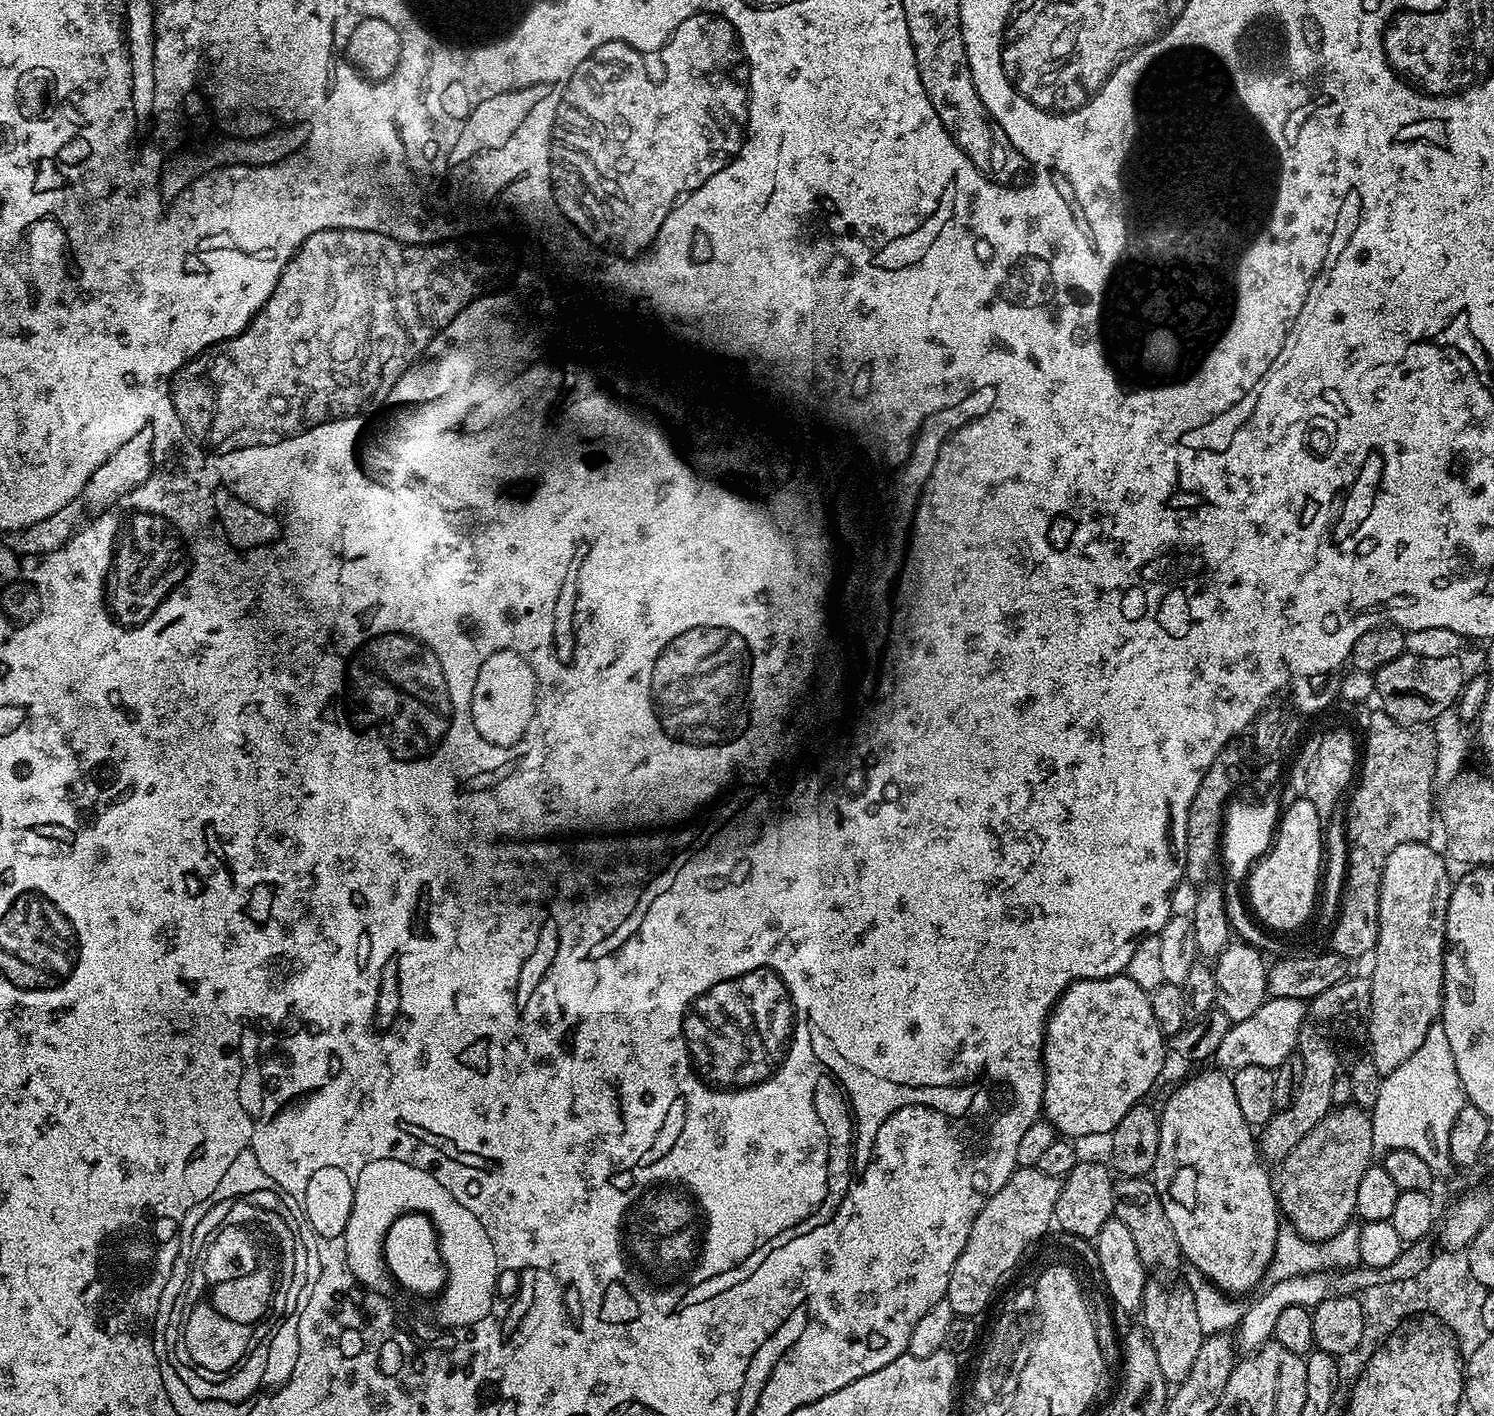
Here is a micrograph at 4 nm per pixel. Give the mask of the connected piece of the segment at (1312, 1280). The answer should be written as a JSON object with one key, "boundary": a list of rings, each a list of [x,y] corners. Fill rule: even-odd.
{"boundary":[[[1419,1240],[1409,1244],[1403,1249],[1403,1252],[1398,1254],[1398,1258],[1394,1262],[1388,1266],[1382,1266],[1381,1269],[1353,1266],[1331,1272],[1311,1272],[1310,1274],[1269,1283],[1267,1285],[1269,1288],[1245,1310],[1244,1317],[1240,1320],[1240,1329],[1234,1332],[1234,1343],[1237,1349],[1241,1353],[1251,1354],[1257,1352],[1262,1345],[1269,1343],[1274,1334],[1274,1325],[1278,1319],[1278,1314],[1282,1314],[1282,1310],[1286,1310],[1286,1306],[1302,1306],[1311,1310],[1332,1296],[1356,1296],[1366,1291],[1370,1286],[1378,1286],[1379,1283],[1398,1282],[1402,1278],[1414,1278],[1414,1274],[1426,1270],[1426,1266],[1432,1261],[1434,1248],[1431,1248],[1430,1245],[1428,1240]]]}

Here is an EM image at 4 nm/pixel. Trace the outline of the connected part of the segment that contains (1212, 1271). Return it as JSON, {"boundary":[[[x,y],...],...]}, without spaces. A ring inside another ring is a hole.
{"boundary":[[[1212,1066],[1209,1072],[1200,1072],[1197,1076],[1192,1076],[1168,1101],[1164,1104],[1164,1109],[1159,1109],[1158,1119],[1160,1121],[1160,1141],[1158,1142],[1158,1158],[1154,1169],[1154,1183],[1162,1210],[1166,1210],[1166,1222],[1174,1230],[1174,1238],[1178,1238],[1181,1257],[1188,1260],[1200,1271],[1199,1275],[1203,1279],[1219,1286],[1225,1293],[1244,1292],[1259,1276],[1263,1277],[1268,1270],[1268,1263],[1272,1261],[1272,1255],[1276,1249],[1276,1238],[1282,1227],[1282,1213],[1278,1207],[1278,1192],[1274,1187],[1274,1180],[1268,1177],[1265,1161],[1260,1155],[1257,1137],[1254,1135],[1253,1125],[1242,1118],[1242,1109],[1238,1107],[1238,1097],[1234,1095],[1232,1077],[1227,1071],[1219,1067]]]}

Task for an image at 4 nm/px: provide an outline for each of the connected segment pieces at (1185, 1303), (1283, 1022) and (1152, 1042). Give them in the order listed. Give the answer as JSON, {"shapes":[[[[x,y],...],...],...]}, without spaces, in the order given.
{"shapes":[[[[1156,1278],[1149,1279],[1144,1285],[1143,1312],[1142,1327],[1158,1359],[1163,1376],[1170,1384],[1182,1382],[1188,1376],[1198,1350],[1202,1350],[1205,1338],[1202,1326],[1198,1326],[1198,1309],[1194,1306],[1191,1287],[1163,1288]]],[[[1272,996],[1254,1011],[1245,1021],[1233,1023],[1228,1029],[1222,1046],[1218,1046],[1215,1063],[1224,1070],[1235,1070],[1246,1066],[1262,1066],[1275,1069],[1280,1063],[1297,1051],[1300,1043],[1300,1027],[1304,1024],[1304,1015],[1308,1004],[1298,998]]],[[[1126,974],[1102,978],[1101,980],[1075,980],[1066,991],[1060,995],[1052,1013],[1048,1016],[1048,1025],[1044,1027],[1044,1106],[1043,1115],[1057,1133],[1064,1138],[1072,1136],[1104,1136],[1107,1137],[1126,1118],[1126,1114],[1134,1105],[1145,1099],[1144,1095],[1156,1084],[1156,1079],[1164,1072],[1164,1048],[1166,1052],[1166,1037],[1154,1018],[1152,998],[1144,992]]]]}

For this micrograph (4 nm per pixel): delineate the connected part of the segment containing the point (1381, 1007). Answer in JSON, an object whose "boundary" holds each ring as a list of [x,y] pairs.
{"boundary":[[[1406,842],[1402,846],[1394,846],[1394,850],[1390,850],[1390,854],[1384,863],[1382,870],[1382,882],[1380,883],[1380,897],[1378,898],[1378,938],[1376,939],[1376,947],[1371,953],[1372,973],[1370,973],[1370,1010],[1372,1013],[1368,1015],[1368,1039],[1366,1041],[1367,1051],[1370,1053],[1370,1059],[1374,1062],[1374,1066],[1378,1066],[1378,1070],[1382,1074],[1387,1074],[1398,1070],[1398,1066],[1402,1066],[1402,1062],[1406,1062],[1406,1058],[1410,1058],[1410,1054],[1414,1054],[1414,1050],[1418,1050],[1418,1046],[1422,1046],[1422,1042],[1426,1042],[1426,1034],[1430,1030],[1432,1024],[1437,1023],[1442,1016],[1442,1005],[1444,1002],[1444,958],[1446,955],[1446,922],[1448,921],[1448,903],[1452,897],[1453,885],[1448,884],[1448,866],[1449,861],[1445,859],[1439,852],[1435,852],[1428,842]]]}

